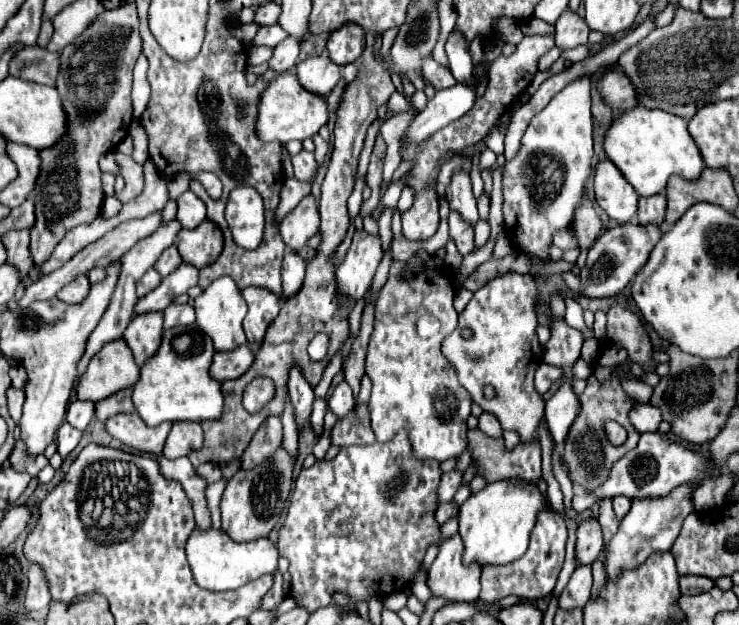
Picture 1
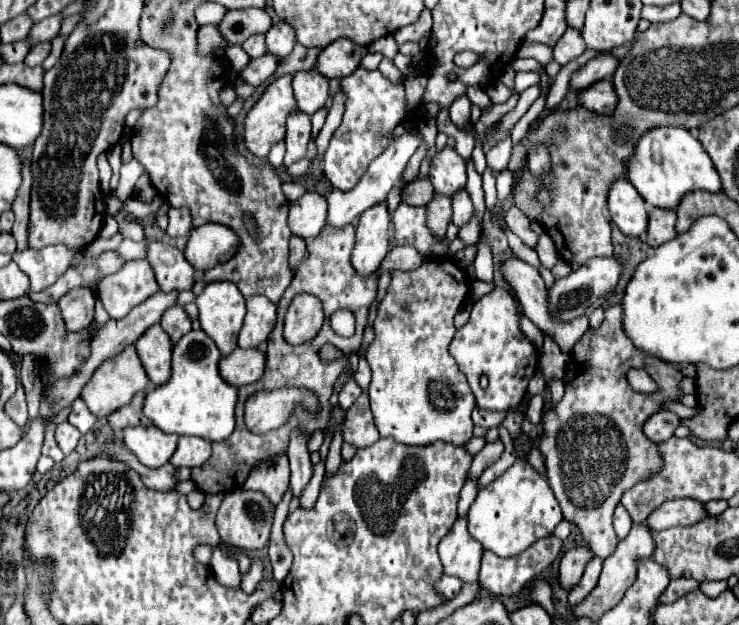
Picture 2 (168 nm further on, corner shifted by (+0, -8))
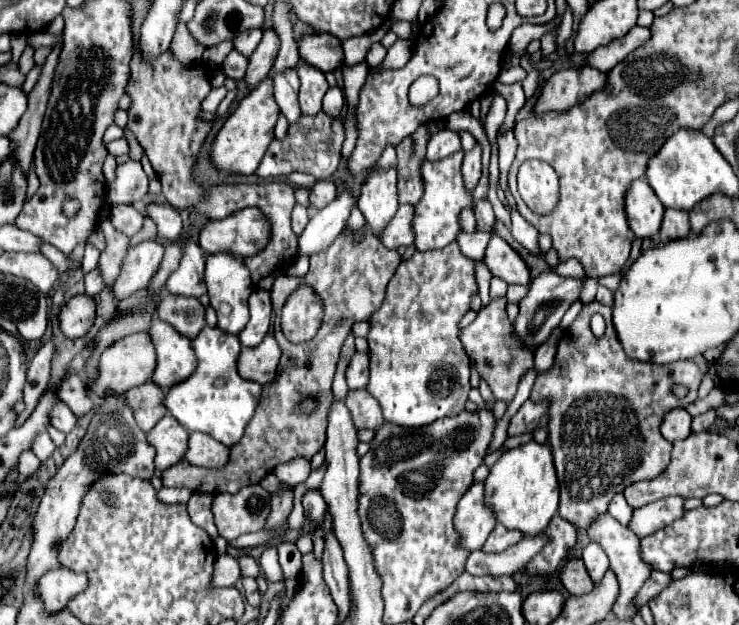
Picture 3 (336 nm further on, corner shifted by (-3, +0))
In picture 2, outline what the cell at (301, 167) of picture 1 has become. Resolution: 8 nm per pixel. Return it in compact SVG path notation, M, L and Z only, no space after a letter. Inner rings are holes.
M297 112L289 116L287 120L287 154L285 154L285 166L291 166L305 158L307 144L309 144L309 132L311 132L311 120L307 114Z

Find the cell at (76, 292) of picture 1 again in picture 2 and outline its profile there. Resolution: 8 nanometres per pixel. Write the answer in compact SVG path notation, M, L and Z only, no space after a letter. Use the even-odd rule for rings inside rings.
M73 288L59 302L67 330L81 330L91 326L95 294L91 288Z

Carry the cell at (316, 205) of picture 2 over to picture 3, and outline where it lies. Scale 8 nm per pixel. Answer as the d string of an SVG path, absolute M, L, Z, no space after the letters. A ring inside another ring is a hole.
M318 180L312 188L310 188L310 202L316 210L324 208L326 204L330 204L334 200L334 196L338 194L338 188L334 182L330 180Z

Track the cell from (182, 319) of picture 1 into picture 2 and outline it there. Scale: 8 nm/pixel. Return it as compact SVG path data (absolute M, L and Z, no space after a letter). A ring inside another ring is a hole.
M171 306L161 318L161 326L169 334L171 342L175 344L175 340L179 340L187 332L191 332L191 318L185 314L185 310L181 306Z

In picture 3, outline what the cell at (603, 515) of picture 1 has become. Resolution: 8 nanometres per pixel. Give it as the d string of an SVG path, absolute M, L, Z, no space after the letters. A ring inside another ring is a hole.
M590 302L582 306L578 318L564 330L564 336L558 344L558 352L554 356L554 364L550 372L542 372L536 378L532 388L532 400L538 402L542 398L550 398L550 422L548 422L548 444L554 452L554 466L560 482L560 508L558 514L572 522L576 528L586 530L590 522L608 510L608 504L614 494L624 492L626 486L650 480L662 474L662 470L670 462L672 444L662 436L660 424L666 412L674 408L686 408L696 400L698 386L702 382L702 372L694 364L694 360L678 360L670 366L658 366L648 362L634 362L626 356L622 344L618 342L616 330L612 326L612 308L600 302ZM600 312L606 320L606 334L596 338L590 330L590 316ZM682 384L688 388L686 398L678 398L672 392L672 386Z

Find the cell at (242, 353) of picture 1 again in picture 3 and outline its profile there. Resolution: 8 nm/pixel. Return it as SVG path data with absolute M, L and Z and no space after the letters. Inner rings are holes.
M266 336L264 342L256 348L242 348L240 360L238 360L238 372L242 378L258 382L258 384L270 384L276 378L276 368L280 362L282 350L274 336Z

